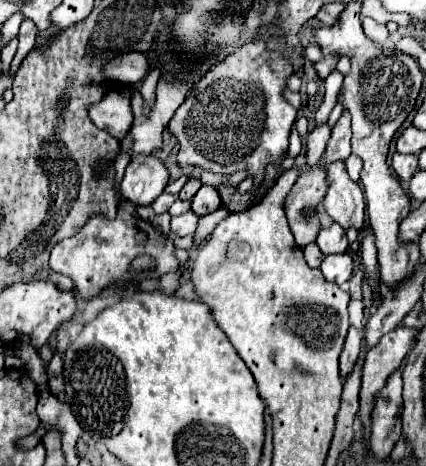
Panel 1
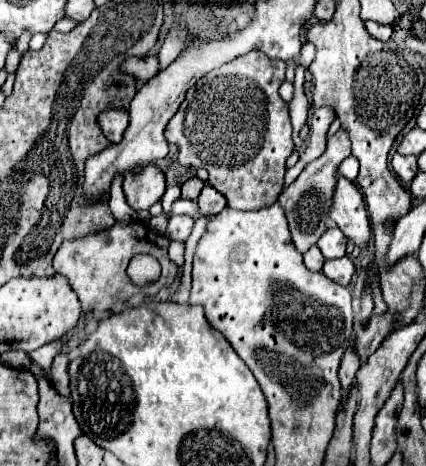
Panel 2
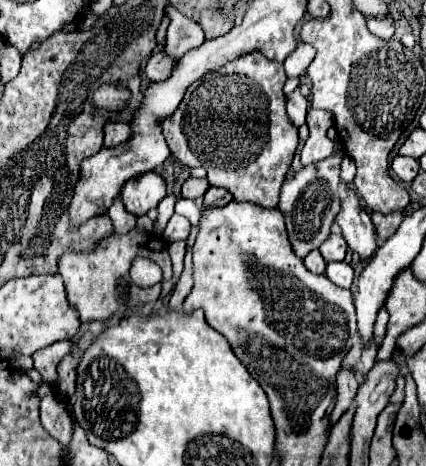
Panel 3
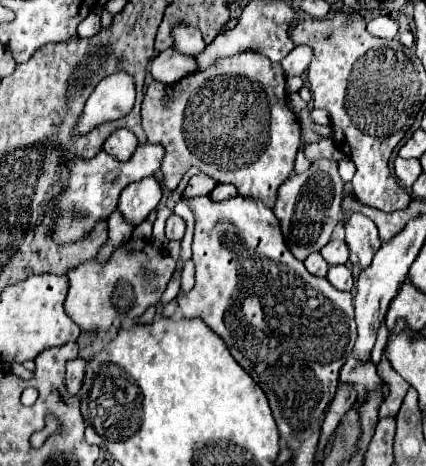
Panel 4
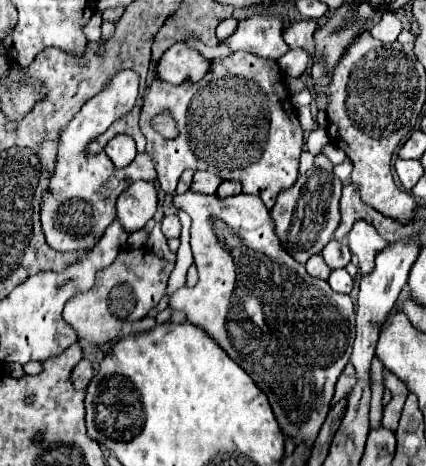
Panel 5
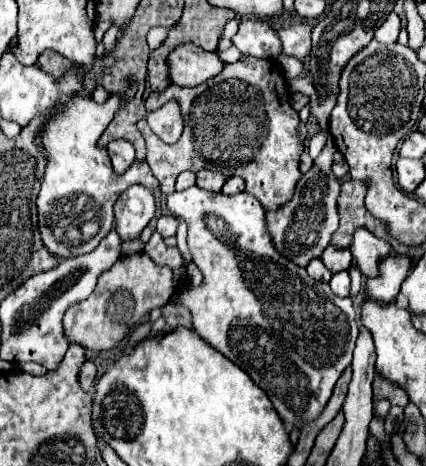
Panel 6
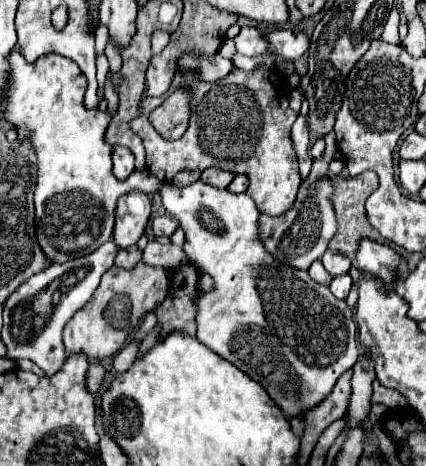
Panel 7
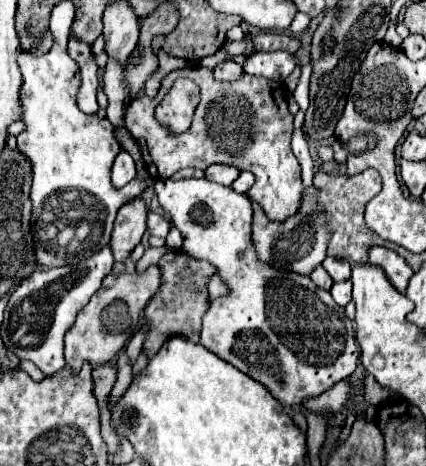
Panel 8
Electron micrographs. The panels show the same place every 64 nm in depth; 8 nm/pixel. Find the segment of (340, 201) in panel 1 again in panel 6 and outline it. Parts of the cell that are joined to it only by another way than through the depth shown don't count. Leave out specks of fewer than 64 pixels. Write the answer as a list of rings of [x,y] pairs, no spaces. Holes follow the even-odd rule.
[[[358,228],[354,232],[354,242],[350,246],[350,252],[352,252],[358,268],[362,270],[362,274],[368,278],[374,278],[380,274],[378,262],[392,254],[392,246],[388,242],[372,236],[372,232],[368,232],[366,228]]]

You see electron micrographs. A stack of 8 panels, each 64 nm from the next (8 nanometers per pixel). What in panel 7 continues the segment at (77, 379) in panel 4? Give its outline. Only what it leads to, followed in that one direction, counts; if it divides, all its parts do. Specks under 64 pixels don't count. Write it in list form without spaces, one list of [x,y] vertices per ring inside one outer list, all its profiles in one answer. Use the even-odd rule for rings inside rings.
[[[98,362],[90,364],[90,370],[88,370],[86,380],[88,380],[88,390],[90,390],[92,394],[98,394],[98,392],[102,390],[104,376],[106,376],[106,368],[104,368],[102,364],[98,364]]]

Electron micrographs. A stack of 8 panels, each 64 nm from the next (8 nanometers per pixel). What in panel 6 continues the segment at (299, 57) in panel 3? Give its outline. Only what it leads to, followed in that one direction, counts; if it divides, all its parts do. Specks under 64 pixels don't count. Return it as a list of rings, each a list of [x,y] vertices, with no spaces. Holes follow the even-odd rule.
[[[278,56],[276,62],[280,64],[284,76],[290,80],[290,78],[296,78],[300,72],[302,72],[302,60],[296,60],[296,58],[288,58],[288,56]]]

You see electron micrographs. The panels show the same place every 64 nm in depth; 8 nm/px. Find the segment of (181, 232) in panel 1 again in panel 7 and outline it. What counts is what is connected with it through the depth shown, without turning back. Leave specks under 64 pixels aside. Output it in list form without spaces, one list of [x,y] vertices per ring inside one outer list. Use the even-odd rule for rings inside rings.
[[[152,216],[152,232],[154,236],[172,236],[174,230],[178,228],[176,220],[172,220],[170,216]]]

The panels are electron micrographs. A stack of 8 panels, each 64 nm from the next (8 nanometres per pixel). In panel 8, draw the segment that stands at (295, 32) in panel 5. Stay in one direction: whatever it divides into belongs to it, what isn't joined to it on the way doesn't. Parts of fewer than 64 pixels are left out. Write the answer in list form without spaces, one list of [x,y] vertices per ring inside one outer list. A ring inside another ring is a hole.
[[[260,32],[260,34],[252,34],[250,36],[254,42],[252,52],[272,52],[272,50],[286,50],[290,54],[296,54],[300,48],[298,38],[292,38],[288,34],[282,32]]]

